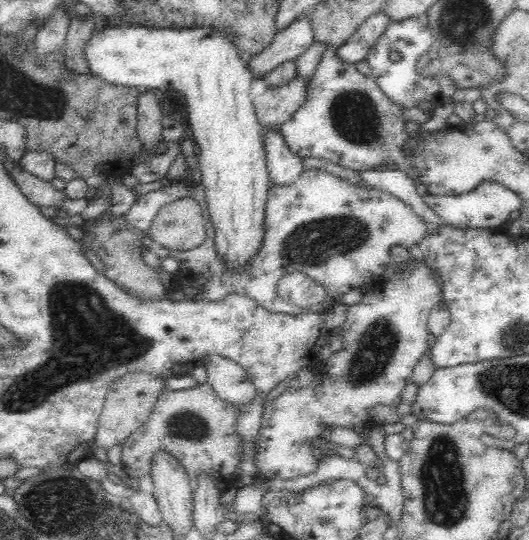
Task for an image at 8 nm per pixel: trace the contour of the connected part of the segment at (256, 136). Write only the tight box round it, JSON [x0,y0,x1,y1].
[86,26,270,269]

